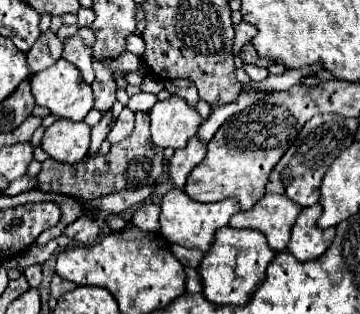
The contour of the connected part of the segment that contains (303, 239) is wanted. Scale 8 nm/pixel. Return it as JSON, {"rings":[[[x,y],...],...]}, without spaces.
{"rings":[[[312,205],[312,207],[304,207],[296,219],[296,225],[292,229],[292,239],[288,243],[288,253],[292,253],[298,261],[310,261],[310,259],[318,259],[328,245],[332,243],[334,233],[322,231],[318,229],[316,221],[322,215],[322,207],[320,205]]]}

